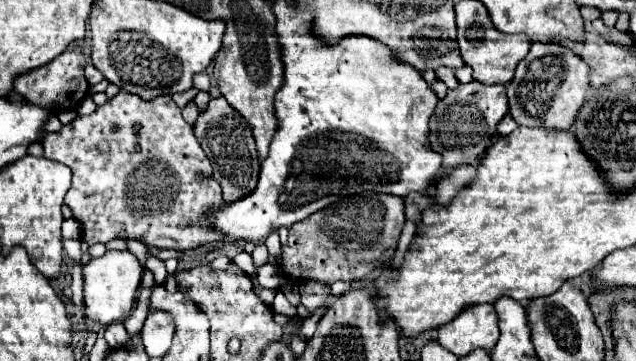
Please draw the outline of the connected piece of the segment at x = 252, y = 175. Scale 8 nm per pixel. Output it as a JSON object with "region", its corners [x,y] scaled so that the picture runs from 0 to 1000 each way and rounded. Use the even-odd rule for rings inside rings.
{"region":[[[351,269],[332,274],[329,302],[310,324],[307,380],[335,457],[335,496],[341,496],[344,512],[351,518],[354,562],[369,562],[373,551],[392,540],[398,518],[404,518],[410,446],[401,413],[395,346]]]}

